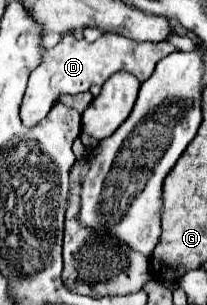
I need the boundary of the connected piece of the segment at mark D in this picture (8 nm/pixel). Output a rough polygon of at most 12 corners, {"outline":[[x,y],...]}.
{"outline":[[112,32],[66,34],[42,52],[20,118],[34,126],[60,94],[120,70],[140,82],[178,48]]}

